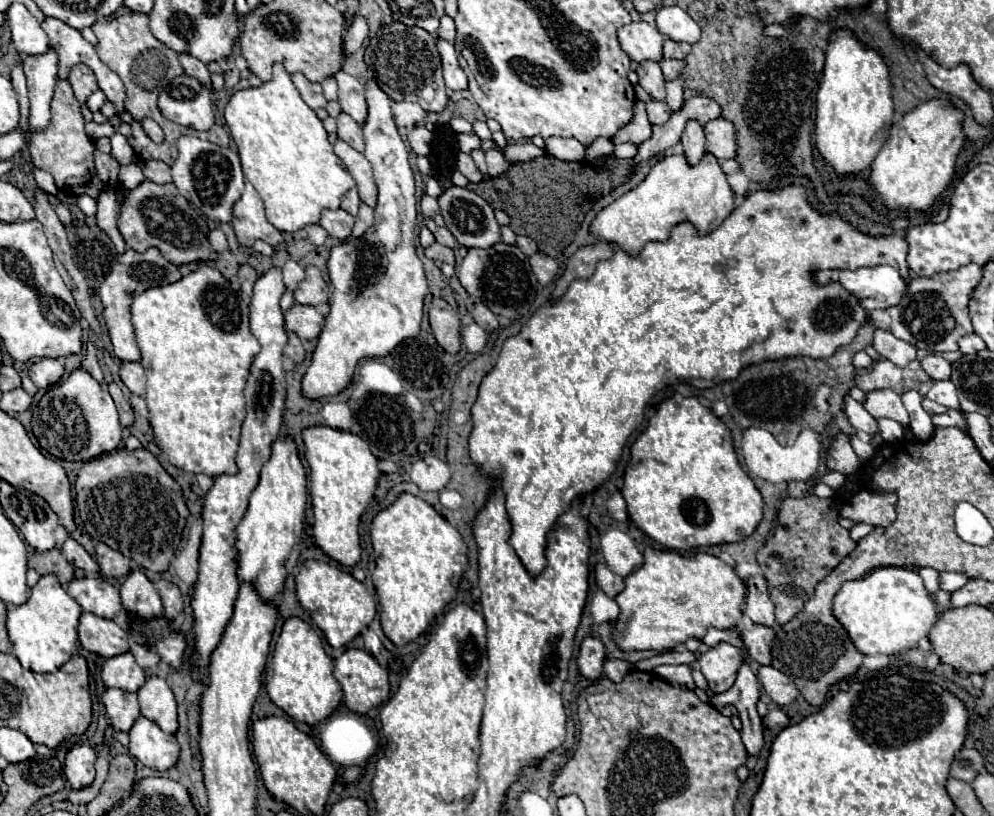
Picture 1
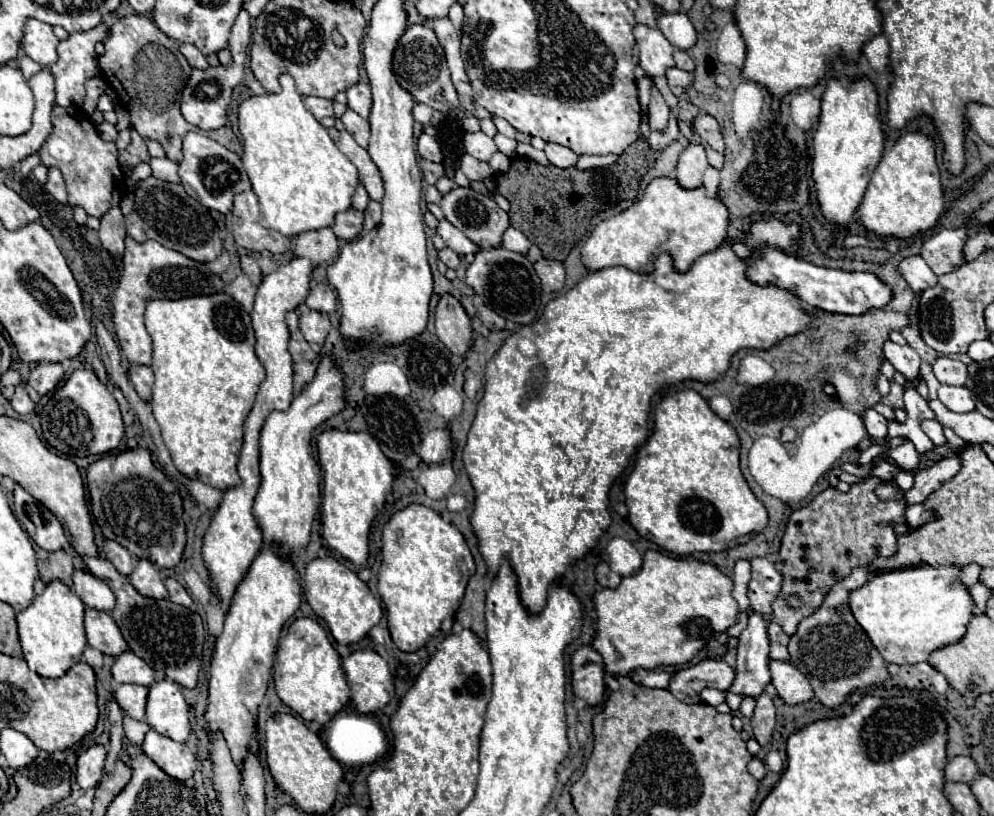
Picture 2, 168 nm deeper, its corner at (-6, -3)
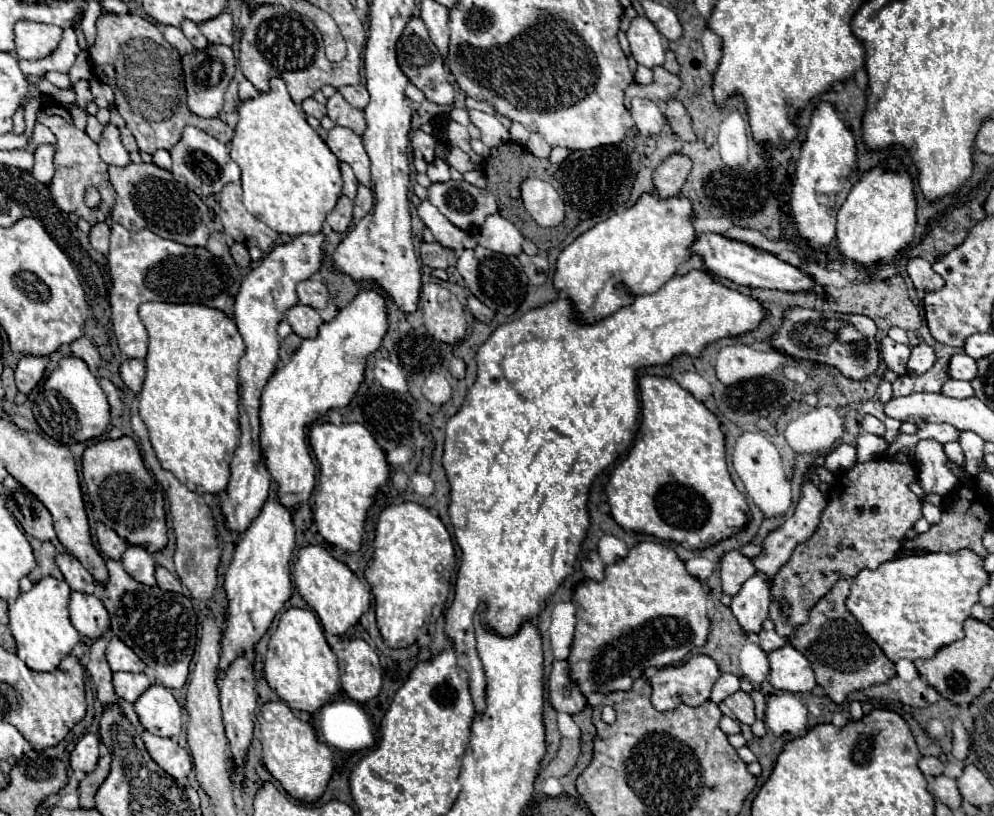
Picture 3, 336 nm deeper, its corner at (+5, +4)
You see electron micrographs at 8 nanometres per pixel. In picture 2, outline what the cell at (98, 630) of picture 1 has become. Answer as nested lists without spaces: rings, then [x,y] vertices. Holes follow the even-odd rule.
[[[87,608],[85,610],[85,632],[87,632],[89,646],[107,656],[115,658],[127,650],[127,642],[123,640],[115,620],[107,612]]]

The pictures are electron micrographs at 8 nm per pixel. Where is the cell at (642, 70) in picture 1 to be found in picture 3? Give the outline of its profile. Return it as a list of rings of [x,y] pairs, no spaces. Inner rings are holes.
[[[632,99],[630,113],[632,113],[636,127],[642,133],[642,137],[656,135],[666,125],[666,117],[664,117],[662,109],[648,99]]]

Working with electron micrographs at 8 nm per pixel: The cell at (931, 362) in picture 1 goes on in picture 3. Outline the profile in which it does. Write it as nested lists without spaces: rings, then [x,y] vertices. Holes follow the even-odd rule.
[[[958,353],[950,359],[950,377],[962,379],[962,381],[972,381],[976,375],[978,375],[978,365],[966,353]]]

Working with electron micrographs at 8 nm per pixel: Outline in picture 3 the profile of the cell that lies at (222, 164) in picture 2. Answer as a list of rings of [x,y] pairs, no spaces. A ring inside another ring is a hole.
[[[186,127],[182,139],[170,149],[170,155],[174,163],[172,175],[176,177],[176,181],[192,189],[198,197],[218,195],[226,183],[240,183],[240,167],[232,161],[226,145],[202,129]]]

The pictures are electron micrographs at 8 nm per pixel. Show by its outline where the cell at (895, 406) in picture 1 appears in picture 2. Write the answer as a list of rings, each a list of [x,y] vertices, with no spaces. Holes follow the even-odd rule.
[[[923,420],[921,422],[921,430],[931,438],[933,444],[943,444],[945,436],[943,436],[943,428],[937,420]]]

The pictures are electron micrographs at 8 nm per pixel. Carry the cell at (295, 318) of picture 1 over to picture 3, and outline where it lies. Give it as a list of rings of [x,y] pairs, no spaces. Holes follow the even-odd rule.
[[[296,305],[296,307],[292,307],[292,309],[286,313],[286,319],[288,319],[292,331],[294,331],[298,337],[302,337],[302,339],[306,339],[306,337],[314,339],[314,337],[318,335],[318,327],[322,325],[322,319],[320,319],[318,311],[312,309],[312,307],[306,307],[306,305]]]

